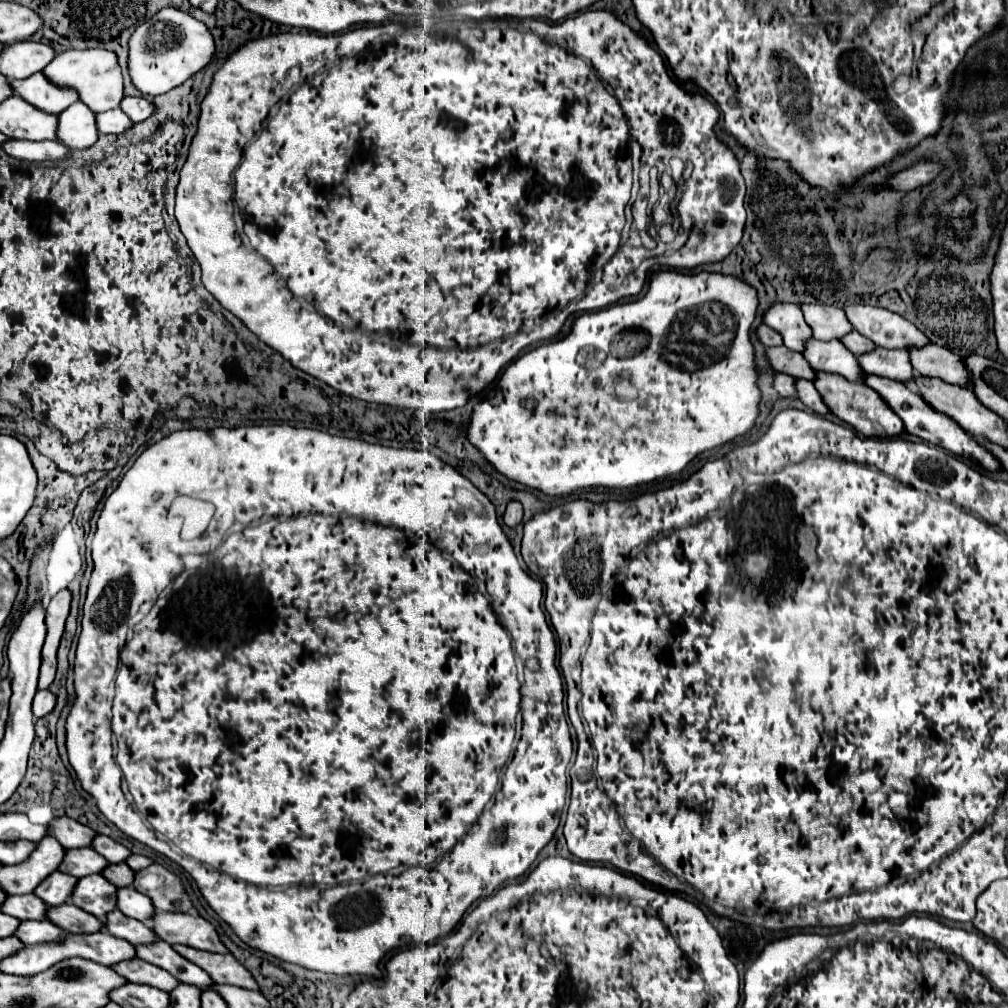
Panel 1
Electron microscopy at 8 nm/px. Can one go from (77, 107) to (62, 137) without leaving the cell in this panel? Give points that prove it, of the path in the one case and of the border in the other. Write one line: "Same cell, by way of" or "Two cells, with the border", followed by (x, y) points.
Same cell, by way of (70, 122)

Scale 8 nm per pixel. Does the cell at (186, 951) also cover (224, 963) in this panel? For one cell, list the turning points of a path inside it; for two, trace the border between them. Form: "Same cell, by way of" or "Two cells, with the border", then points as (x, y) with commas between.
Same cell, by way of (207, 967)

